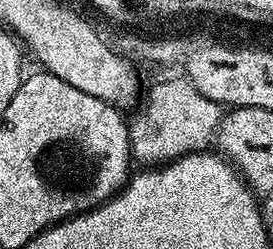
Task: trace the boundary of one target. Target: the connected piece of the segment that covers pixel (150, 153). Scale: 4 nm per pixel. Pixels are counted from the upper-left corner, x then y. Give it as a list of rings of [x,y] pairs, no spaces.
[[[185,76],[156,83],[147,94],[145,91],[141,106],[142,110],[133,111],[134,119],[129,119],[128,127],[131,155],[137,161],[139,158],[142,164],[153,163],[150,162],[153,158],[173,160],[187,152],[201,151],[205,147],[202,145],[205,144],[206,138],[215,137],[224,113],[223,107],[208,100],[208,96],[201,94]]]

